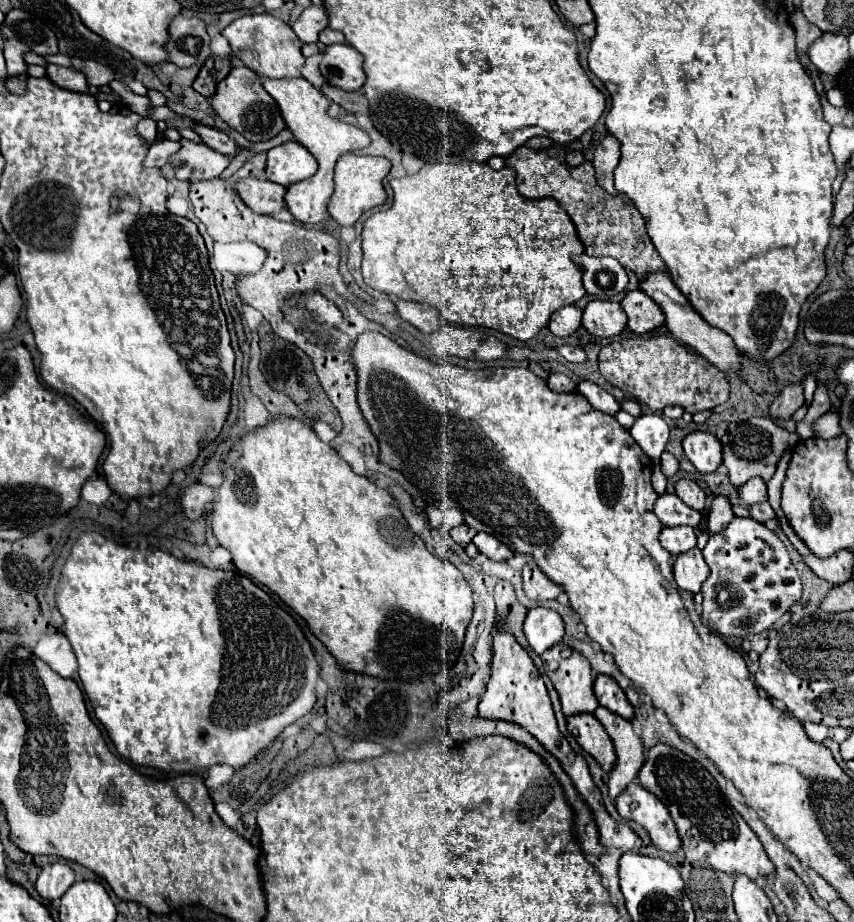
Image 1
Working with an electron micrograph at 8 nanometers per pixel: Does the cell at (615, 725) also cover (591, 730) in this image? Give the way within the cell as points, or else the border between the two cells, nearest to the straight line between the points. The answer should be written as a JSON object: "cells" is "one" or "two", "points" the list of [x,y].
{"cells":"two","points":[[593,713],[599,720],[599,723],[602,723],[602,726],[606,729],[615,750],[615,766],[607,773]]}

